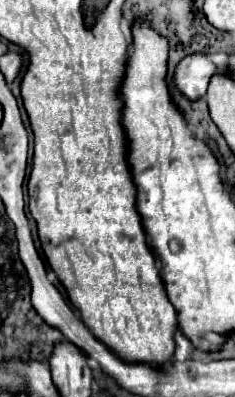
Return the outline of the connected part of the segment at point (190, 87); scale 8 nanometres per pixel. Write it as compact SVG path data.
M205 52L189 54L179 62L179 66L175 70L177 72L175 84L189 100L197 100L197 98L205 96L213 70L215 70L215 64L209 58L209 54L205 54Z

